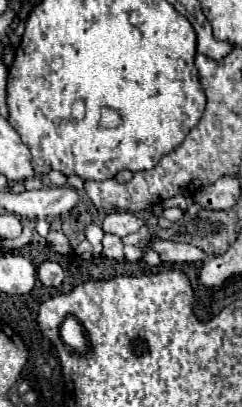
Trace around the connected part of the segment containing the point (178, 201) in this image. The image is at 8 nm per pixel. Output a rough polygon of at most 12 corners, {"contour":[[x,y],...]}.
{"contour":[[184,195],[162,201],[162,207],[180,207],[184,211],[192,205],[192,199]]}

